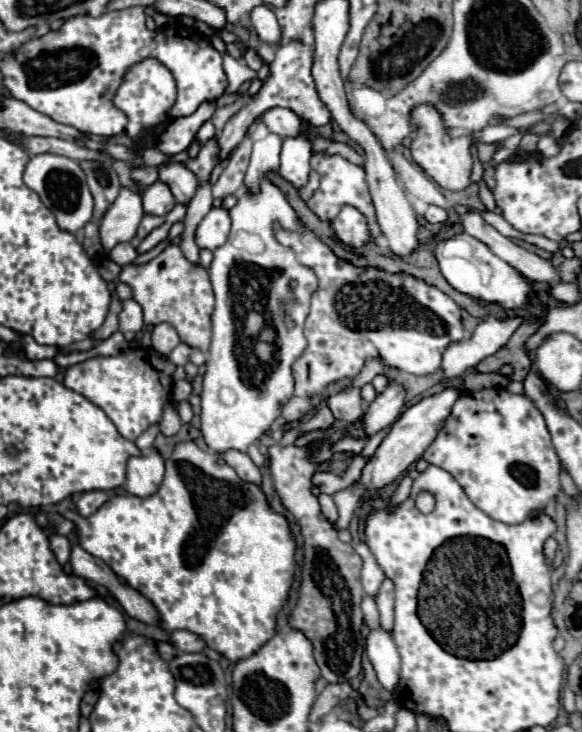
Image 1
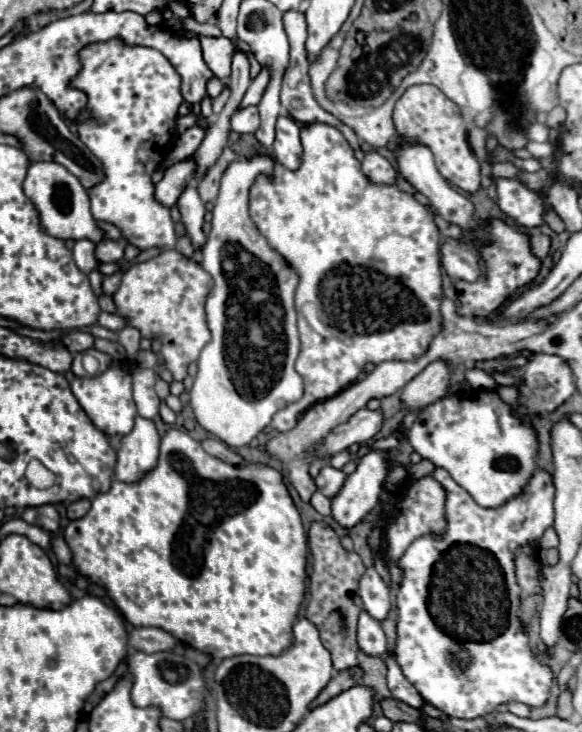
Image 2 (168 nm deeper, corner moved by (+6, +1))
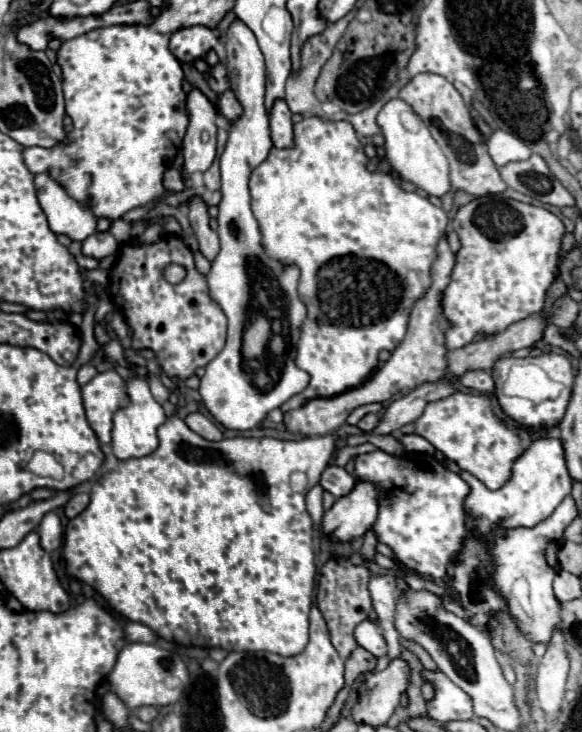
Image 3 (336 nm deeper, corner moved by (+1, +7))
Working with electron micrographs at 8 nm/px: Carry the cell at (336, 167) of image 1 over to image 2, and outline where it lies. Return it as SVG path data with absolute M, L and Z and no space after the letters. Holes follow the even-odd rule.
M308 124L302 126L300 132L304 154L302 154L302 166L296 172L284 170L284 166L276 164L274 168L274 178L258 178L250 190L250 216L254 224L258 226L260 234L268 240L268 244L284 256L284 260L298 272L300 284L296 288L296 312L298 312L298 330L300 330L300 340L302 340L302 350L296 360L296 372L304 380L304 396L298 402L288 404L284 410L280 410L272 418L272 428L284 432L292 430L298 422L298 416L308 410L312 404L336 396L340 390L346 386L354 384L358 374L364 370L366 364L380 364L388 360L400 360L400 362L412 362L418 356L422 356L432 340L442 332L442 314L440 314L440 304L442 304L442 272L440 272L440 258L438 258L438 248L440 248L440 232L436 224L432 222L430 212L414 200L414 196L398 190L398 186L376 186L370 184L368 178L364 178L360 170L360 162L354 158L354 150L348 144L348 140L342 136L340 130L328 124Z

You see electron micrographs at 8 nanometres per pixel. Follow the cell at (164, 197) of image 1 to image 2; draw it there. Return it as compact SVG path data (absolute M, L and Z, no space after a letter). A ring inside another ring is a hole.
M190 158L182 160L182 162L176 162L170 168L166 168L164 178L158 184L154 184L154 198L162 206L172 208L176 204L176 198L182 194L184 186L194 182L192 172L194 172L194 162Z

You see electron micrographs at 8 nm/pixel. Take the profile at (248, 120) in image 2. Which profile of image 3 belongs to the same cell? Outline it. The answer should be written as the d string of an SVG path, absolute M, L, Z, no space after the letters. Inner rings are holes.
M225 90L217 96L217 112L229 120L237 120L237 112L241 112L241 104L237 104L237 98L231 90Z

